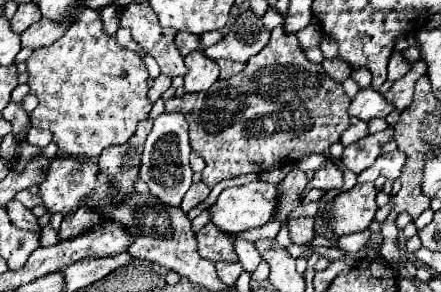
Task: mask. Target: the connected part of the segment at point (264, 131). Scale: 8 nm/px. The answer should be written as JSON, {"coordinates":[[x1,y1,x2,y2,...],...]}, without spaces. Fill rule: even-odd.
{"coordinates":[[279,25,273,29,269,43,247,61,247,67,239,75,215,81,209,91,175,97,171,103,171,107,183,113,189,123,191,147,207,163,203,169,203,183,213,189,223,179,245,173,261,173,287,163,295,165,307,153,327,151,333,143,339,141,341,133,349,125,347,107,351,99,345,95,341,83,333,81,319,63,305,59,297,37,287,35]]}

